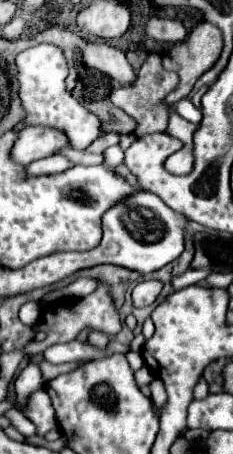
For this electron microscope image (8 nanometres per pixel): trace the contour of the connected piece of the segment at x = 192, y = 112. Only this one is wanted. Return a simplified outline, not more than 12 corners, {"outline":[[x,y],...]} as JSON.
{"outline":[[182,98],[176,104],[176,112],[190,122],[202,120],[200,110]]}

